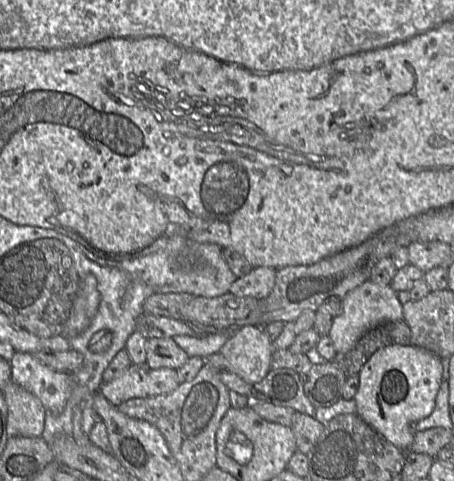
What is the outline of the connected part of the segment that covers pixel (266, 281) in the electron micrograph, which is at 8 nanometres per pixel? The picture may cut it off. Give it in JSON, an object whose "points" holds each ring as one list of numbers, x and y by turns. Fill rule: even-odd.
{"points":[[270,267,252,268,248,274,238,277,231,284,229,293,236,296,264,299,274,287,277,270]]}

